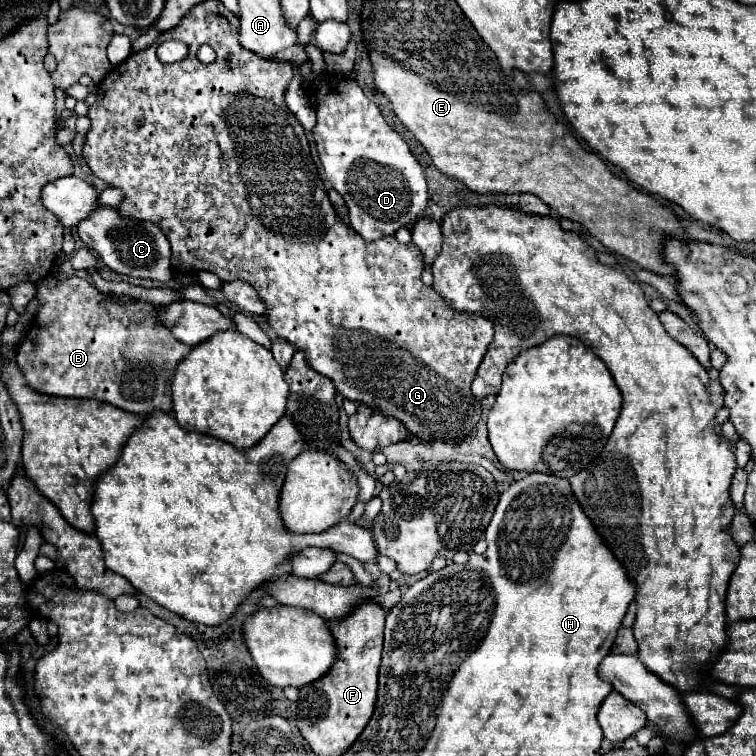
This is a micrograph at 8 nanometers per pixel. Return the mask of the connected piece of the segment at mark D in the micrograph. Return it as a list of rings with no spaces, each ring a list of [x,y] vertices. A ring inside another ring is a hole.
[[[319,76],[319,86],[315,86],[317,104],[317,124],[313,128],[313,138],[317,144],[319,160],[325,168],[327,180],[343,196],[349,208],[349,222],[363,240],[379,240],[387,234],[395,234],[399,228],[411,228],[427,206],[427,182],[423,168],[411,154],[407,142],[385,122],[381,110],[371,102],[355,80],[345,80],[345,84],[329,84],[325,76]]]

